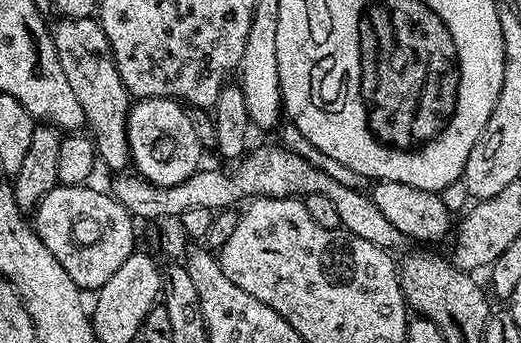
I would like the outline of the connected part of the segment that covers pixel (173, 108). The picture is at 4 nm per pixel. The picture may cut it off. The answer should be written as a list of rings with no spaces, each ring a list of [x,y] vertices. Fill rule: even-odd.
[[[177,98],[137,100],[131,106],[126,128],[133,170],[155,187],[175,187],[199,170],[204,150],[192,129],[187,108]]]

